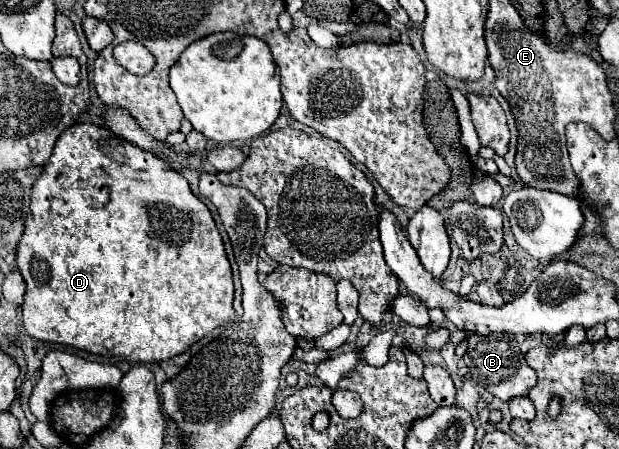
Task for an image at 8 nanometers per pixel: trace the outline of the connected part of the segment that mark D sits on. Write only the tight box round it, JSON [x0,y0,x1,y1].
[17,123,235,363]

